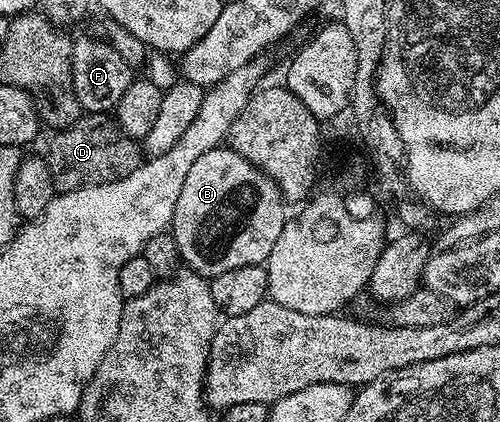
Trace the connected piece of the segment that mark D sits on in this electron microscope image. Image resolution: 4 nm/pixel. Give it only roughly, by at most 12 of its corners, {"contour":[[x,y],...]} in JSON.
{"contour":[[108,114],[58,130],[45,158],[54,186],[125,178],[140,142]]}

